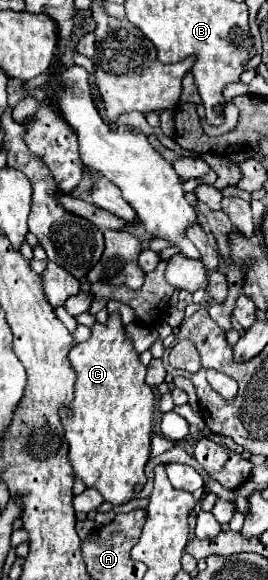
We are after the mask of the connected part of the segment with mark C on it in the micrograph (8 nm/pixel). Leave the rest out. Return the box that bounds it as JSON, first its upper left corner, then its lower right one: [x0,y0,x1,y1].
[61,314,155,506]

